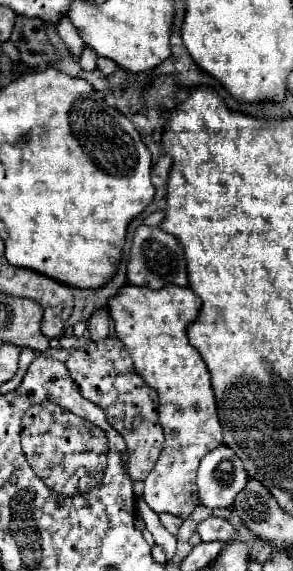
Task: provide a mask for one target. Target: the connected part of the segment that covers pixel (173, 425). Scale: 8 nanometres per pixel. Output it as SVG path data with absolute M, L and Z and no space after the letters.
M125 285L123 289L119 289L117 295L113 295L107 301L111 319L115 321L117 337L129 349L135 371L159 395L159 423L165 431L165 443L163 443L163 451L157 459L155 469L145 479L143 499L147 501L147 505L153 511L157 511L157 513L167 511L167 513L179 515L183 519L199 505L195 473L197 473L201 457L207 455L209 451L213 451L215 447L223 445L221 425L219 425L219 417L217 417L217 405L215 405L215 397L213 397L213 389L211 389L211 381L209 381L209 371L207 371L199 351L189 345L187 333L185 333L187 325L191 321L195 321L199 305L201 305L201 299L189 287L179 287L179 285L165 285L165 289L159 289L159 291L153 291L147 287Z

